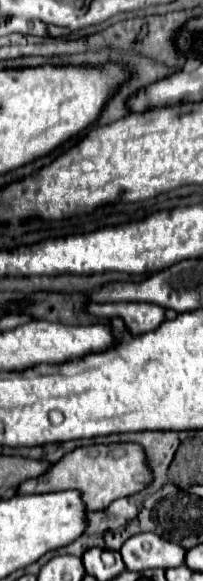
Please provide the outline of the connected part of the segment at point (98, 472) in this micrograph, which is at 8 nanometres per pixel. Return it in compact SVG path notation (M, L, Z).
M132 442L92 444L92 446L76 448L74 452L66 454L60 462L50 466L46 474L22 482L22 486L18 488L18 494L42 494L42 492L76 488L82 492L88 512L94 512L94 510L108 508L118 498L142 492L150 482L152 482L150 464L146 462L146 454L142 446L138 446L136 442L134 444Z

